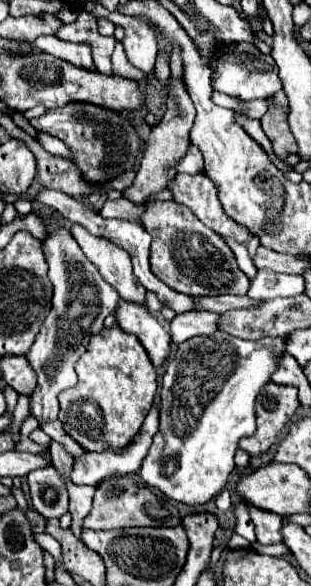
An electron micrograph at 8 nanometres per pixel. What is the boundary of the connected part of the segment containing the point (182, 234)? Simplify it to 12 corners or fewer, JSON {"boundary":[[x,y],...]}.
{"boundary":[[148,200],[150,268],[190,296],[246,294],[222,236],[186,206]]}

